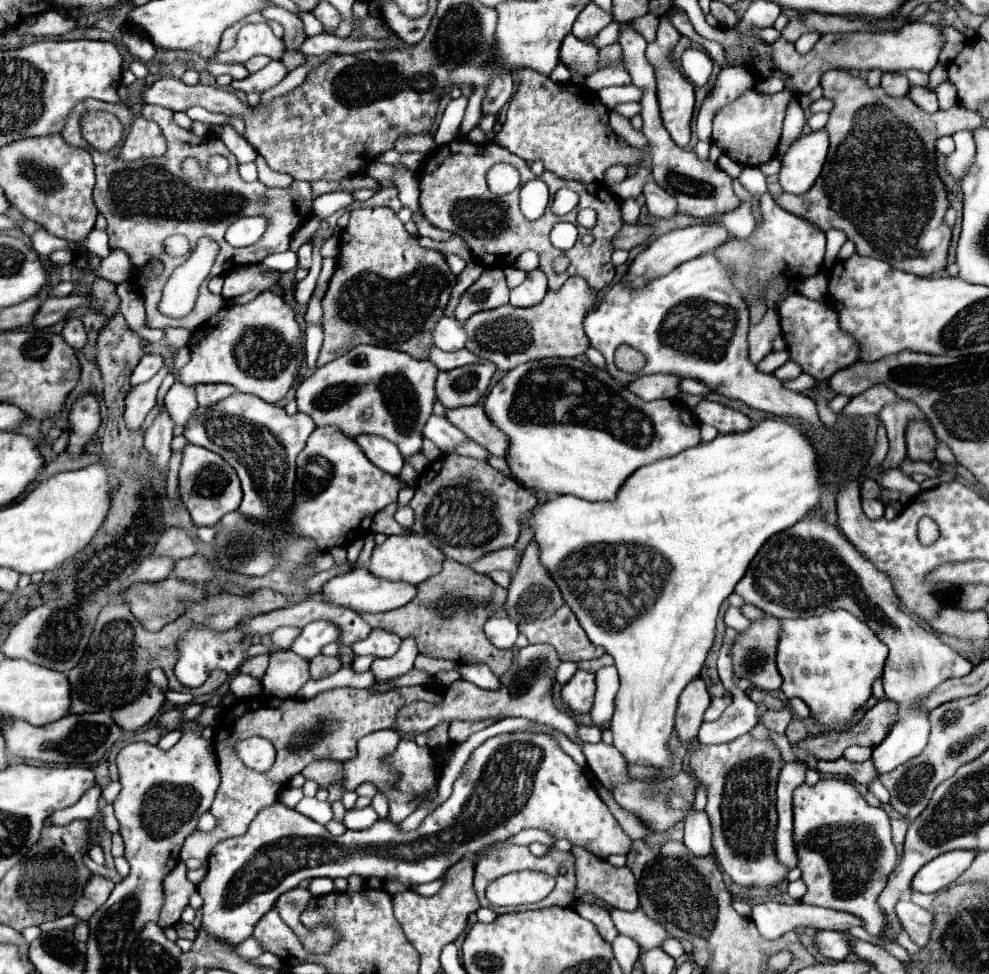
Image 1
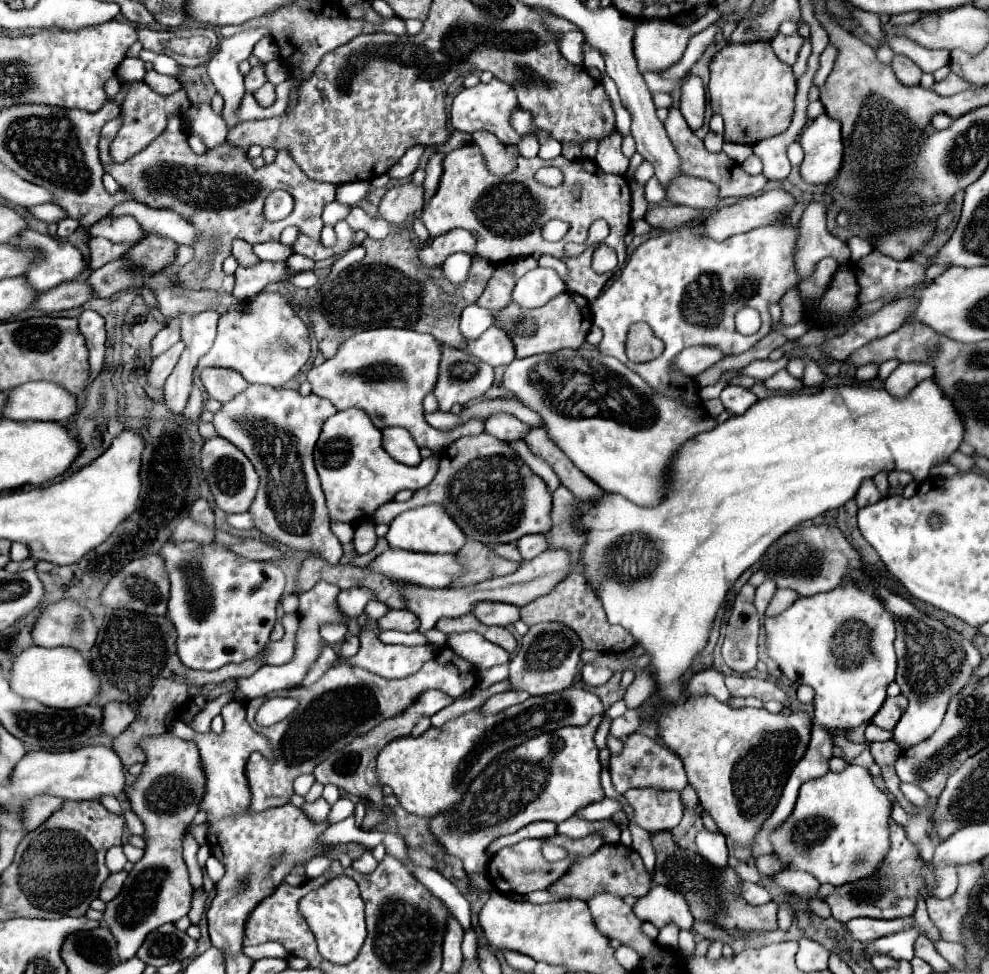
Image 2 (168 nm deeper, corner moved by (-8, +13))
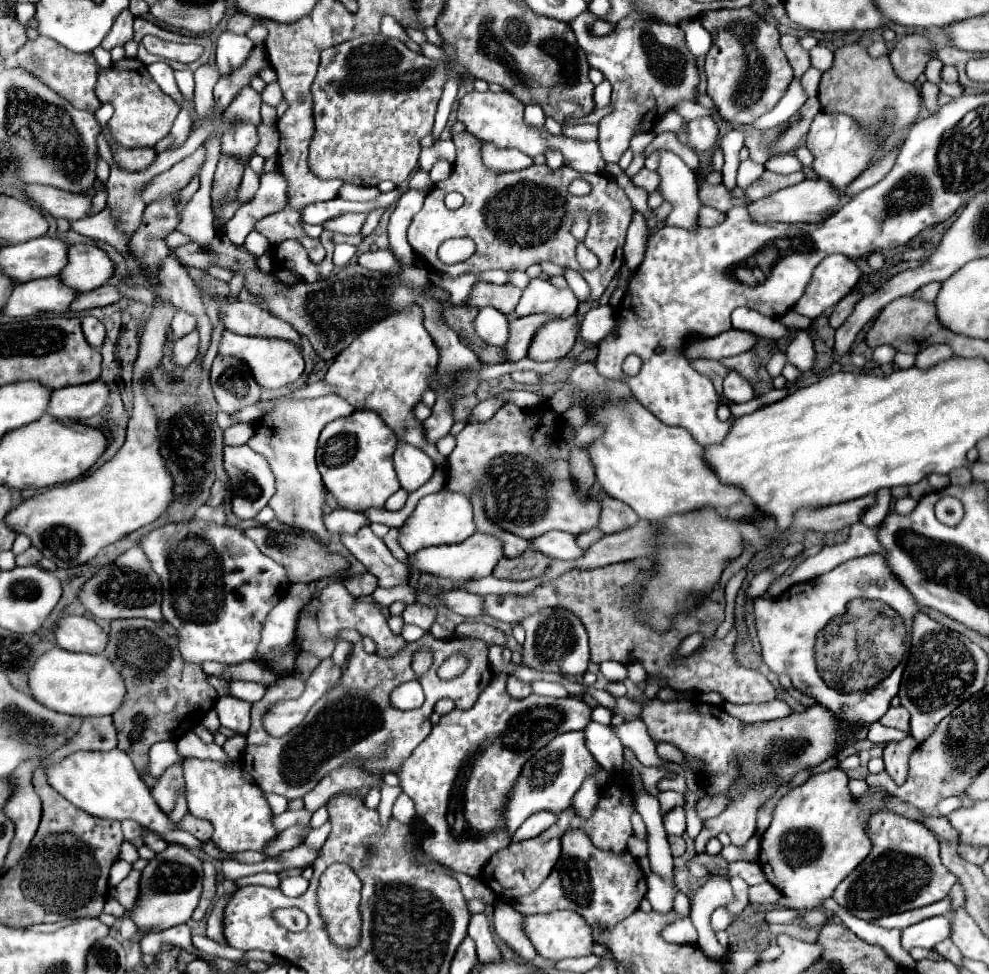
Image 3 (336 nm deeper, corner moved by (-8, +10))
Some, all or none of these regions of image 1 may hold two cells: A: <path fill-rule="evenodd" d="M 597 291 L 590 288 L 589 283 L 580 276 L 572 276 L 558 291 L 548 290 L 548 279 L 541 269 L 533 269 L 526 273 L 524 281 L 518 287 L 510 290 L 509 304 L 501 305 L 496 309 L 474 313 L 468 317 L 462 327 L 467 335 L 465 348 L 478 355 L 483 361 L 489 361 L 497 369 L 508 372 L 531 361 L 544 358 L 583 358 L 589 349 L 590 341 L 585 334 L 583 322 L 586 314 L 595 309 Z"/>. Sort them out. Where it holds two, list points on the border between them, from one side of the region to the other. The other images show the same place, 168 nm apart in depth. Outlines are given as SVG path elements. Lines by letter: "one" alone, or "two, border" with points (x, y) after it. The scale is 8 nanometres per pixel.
A: two, border (548, 290), (542, 299), (530, 306), (521, 307), (509, 304)

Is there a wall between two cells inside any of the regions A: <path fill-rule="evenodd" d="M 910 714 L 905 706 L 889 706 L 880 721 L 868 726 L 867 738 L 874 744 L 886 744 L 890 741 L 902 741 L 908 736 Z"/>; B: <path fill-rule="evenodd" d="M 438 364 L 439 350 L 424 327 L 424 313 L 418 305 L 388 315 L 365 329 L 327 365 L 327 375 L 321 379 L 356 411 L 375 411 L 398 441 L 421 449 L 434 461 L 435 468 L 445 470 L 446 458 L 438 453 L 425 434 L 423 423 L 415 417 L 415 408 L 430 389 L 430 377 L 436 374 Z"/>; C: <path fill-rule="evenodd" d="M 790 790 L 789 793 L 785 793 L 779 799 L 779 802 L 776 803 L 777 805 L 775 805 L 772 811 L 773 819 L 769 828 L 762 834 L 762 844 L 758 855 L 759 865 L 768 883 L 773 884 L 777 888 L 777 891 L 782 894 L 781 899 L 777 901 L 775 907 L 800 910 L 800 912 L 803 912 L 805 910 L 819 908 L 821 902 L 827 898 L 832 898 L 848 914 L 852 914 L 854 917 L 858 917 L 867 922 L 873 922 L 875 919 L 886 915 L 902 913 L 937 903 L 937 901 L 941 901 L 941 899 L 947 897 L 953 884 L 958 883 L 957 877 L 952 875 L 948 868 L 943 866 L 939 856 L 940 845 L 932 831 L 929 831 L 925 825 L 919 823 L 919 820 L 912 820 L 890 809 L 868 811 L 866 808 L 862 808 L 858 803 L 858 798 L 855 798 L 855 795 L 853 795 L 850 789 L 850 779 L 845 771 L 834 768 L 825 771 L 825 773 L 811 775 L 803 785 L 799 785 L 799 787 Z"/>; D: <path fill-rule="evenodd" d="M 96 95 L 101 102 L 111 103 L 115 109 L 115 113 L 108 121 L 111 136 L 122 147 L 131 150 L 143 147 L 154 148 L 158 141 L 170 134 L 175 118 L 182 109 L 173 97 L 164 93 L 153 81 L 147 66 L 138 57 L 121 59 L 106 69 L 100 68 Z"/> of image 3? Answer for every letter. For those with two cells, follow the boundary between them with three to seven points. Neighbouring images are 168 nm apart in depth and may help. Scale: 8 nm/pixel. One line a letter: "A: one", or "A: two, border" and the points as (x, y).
A: two, border (880, 721), (886, 726), (891, 726), (907, 733)
B: one
C: two, border (874, 811), (866, 826), (871, 844), (870, 851), (834, 889), (832, 897)
D: one

